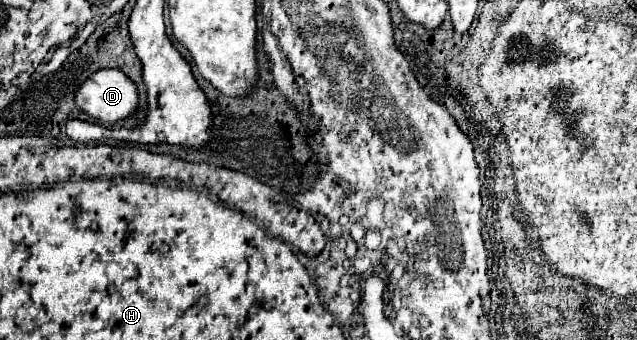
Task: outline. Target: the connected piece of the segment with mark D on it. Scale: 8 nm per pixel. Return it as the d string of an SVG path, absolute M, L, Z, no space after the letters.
M102 69L78 87L74 103L94 119L116 123L138 107L138 89L120 69Z

